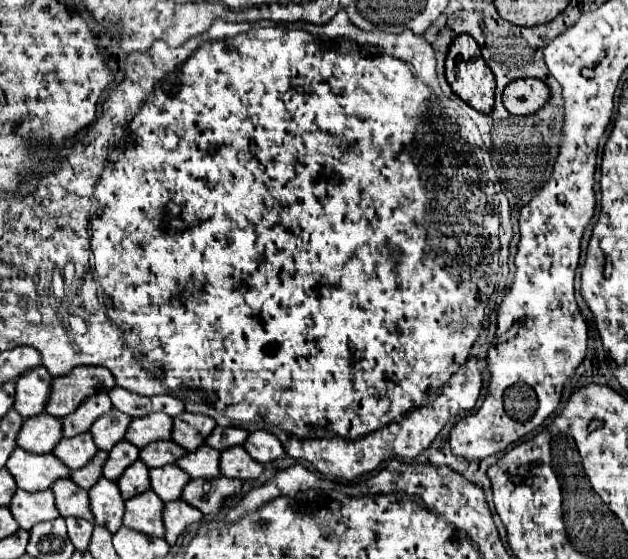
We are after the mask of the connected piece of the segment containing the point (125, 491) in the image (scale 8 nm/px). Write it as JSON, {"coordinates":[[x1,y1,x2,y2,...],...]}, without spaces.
{"coordinates":[[136,461,132,467,128,467,124,471,124,475,118,479,118,487,120,487,122,497,132,499,140,493,150,491,148,477,150,477,150,469,142,461]]}

